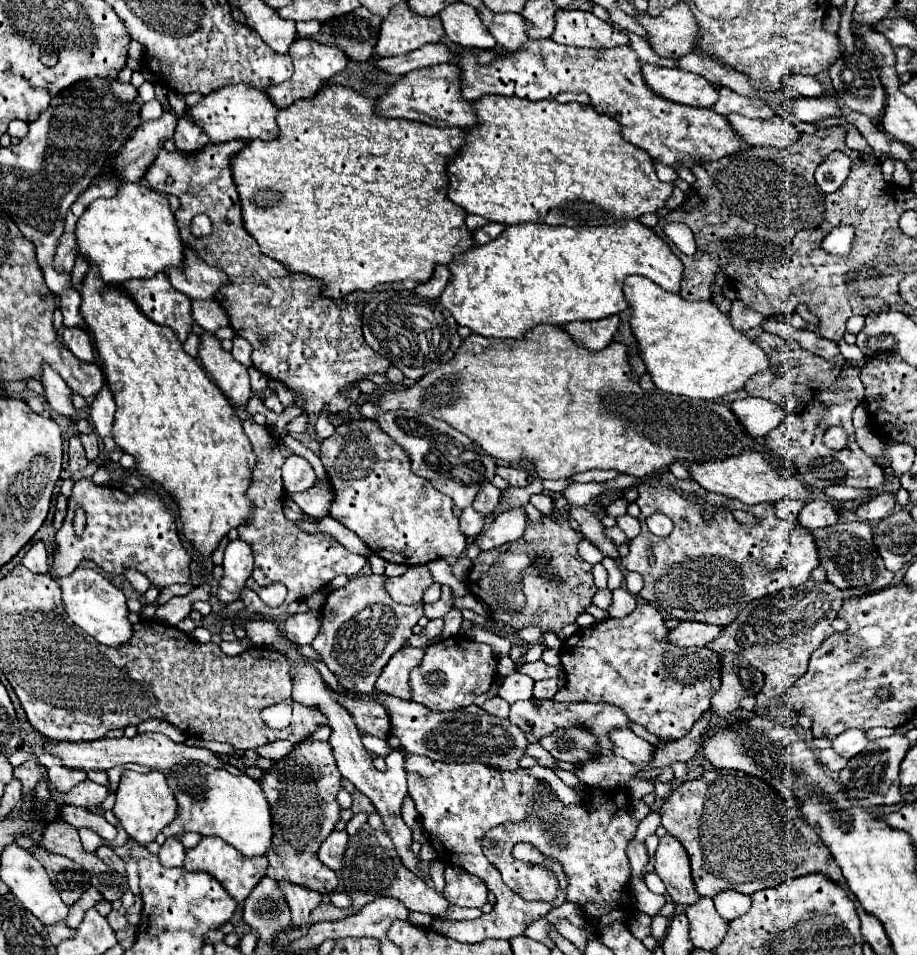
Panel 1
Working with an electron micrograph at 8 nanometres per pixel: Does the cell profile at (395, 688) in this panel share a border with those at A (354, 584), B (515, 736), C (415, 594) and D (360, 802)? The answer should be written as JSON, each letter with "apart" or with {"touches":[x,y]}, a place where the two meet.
{"A":{"touches":[385,665]},"B":{"touches":[394,695]},"C":"apart","D":"apart"}

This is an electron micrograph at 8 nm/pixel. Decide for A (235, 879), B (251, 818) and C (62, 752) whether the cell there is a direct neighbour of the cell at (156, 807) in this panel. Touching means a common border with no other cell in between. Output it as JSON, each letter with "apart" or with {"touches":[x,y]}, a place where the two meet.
{"A":"apart","B":{"touches":[174,797]},"C":{"touches":[158,770]}}

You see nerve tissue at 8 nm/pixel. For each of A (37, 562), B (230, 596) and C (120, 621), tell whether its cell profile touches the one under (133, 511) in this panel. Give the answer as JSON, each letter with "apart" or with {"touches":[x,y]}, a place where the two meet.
{"A":{"touches":[50,564]},"B":"apart","C":{"touches":[68,574]}}

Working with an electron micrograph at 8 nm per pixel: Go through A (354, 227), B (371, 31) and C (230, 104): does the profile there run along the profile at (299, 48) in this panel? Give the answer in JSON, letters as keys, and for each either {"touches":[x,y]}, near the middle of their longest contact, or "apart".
{"A":{"touches":[303,97]},"B":{"touches":[330,45]},"C":{"touches":[270,100]}}

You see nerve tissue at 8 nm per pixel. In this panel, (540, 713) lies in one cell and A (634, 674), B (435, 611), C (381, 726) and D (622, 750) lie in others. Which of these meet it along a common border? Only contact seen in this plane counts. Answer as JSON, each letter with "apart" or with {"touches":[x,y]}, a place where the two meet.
{"A":{"touches":[596,702]},"B":"apart","C":"apart","D":{"touches":[609,734]}}

